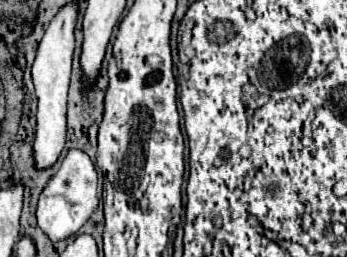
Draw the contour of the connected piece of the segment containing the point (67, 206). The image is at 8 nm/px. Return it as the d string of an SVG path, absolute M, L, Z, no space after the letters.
M69 150L61 168L55 176L49 178L45 184L39 202L37 202L37 224L39 228L53 240L67 240L69 236L77 234L79 228L89 220L93 210L97 208L97 172L91 158L83 150Z

